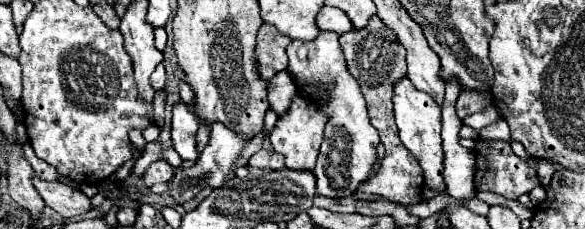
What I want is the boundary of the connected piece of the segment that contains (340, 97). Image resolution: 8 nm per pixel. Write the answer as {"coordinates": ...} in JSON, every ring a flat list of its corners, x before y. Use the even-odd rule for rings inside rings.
{"coordinates":[[319,31,317,39,305,43,305,41,293,41,287,47,289,55,289,75,299,89,311,97,317,107,325,111,329,117,325,125,325,139,321,145,321,153,315,167,317,177,317,193,325,197,341,197,343,189,349,189,351,193,357,191,357,187,369,177,373,163,377,159,377,145,379,133,369,121,367,103,361,93,359,83,355,83,355,77,349,73,343,49,339,43,339,35,335,31]]}

